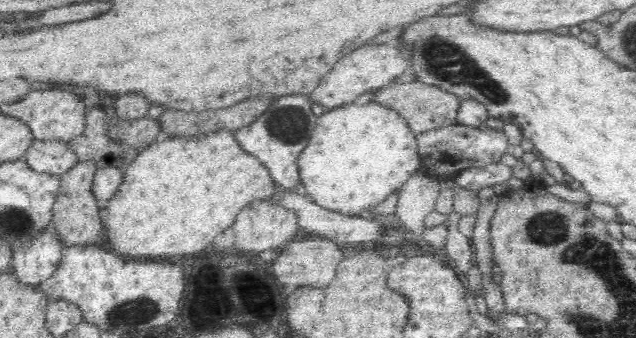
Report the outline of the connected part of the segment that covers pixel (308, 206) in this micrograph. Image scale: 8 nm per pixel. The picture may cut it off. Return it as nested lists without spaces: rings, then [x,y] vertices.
[[[279,188],[275,195],[279,197],[280,205],[286,205],[290,207],[290,209],[298,212],[299,226],[302,227],[302,229],[312,236],[330,239],[343,247],[348,247],[348,245],[352,245],[352,247],[354,247],[354,245],[364,247],[368,245],[368,241],[374,242],[376,239],[381,239],[380,230],[383,225],[395,228],[400,226],[404,229],[404,224],[395,217],[377,217],[372,221],[372,219],[363,219],[361,216],[344,215],[336,211],[326,210],[326,207],[318,205],[312,199],[308,199],[306,195],[293,191],[286,191]]]

